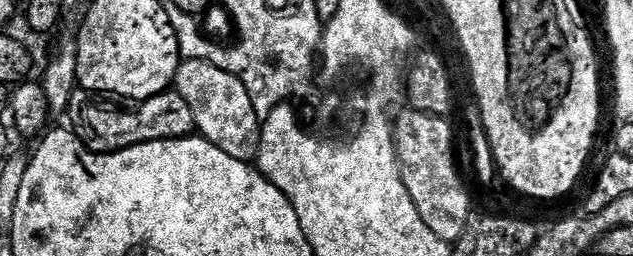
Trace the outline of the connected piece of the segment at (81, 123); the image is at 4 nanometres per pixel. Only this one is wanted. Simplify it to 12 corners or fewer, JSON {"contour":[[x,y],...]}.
{"contour":[[76,89],[70,130],[99,155],[195,131],[168,89],[136,111],[102,111]]}

